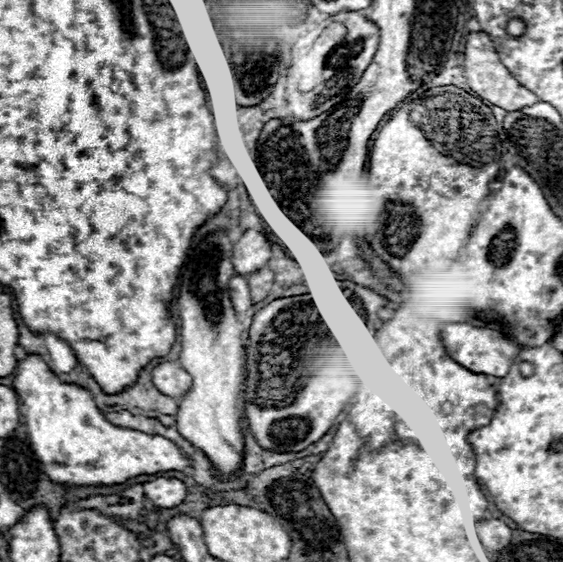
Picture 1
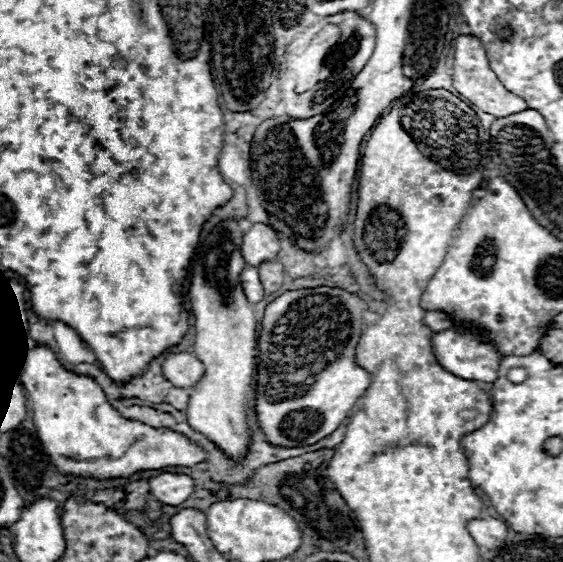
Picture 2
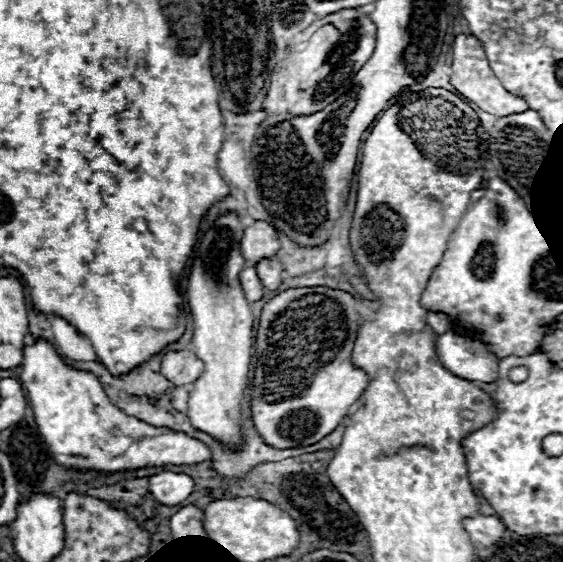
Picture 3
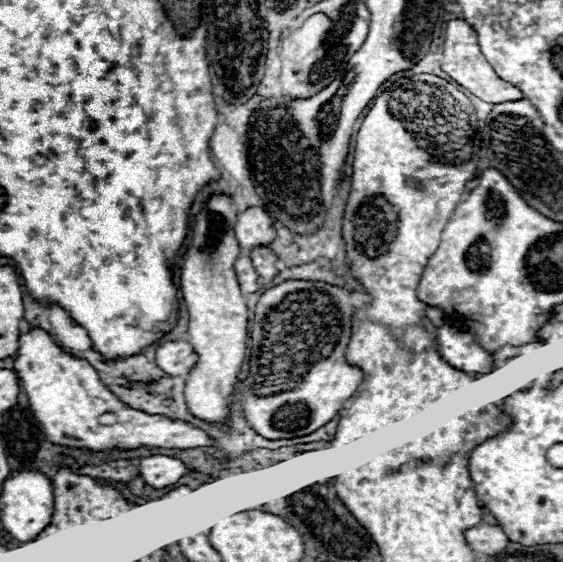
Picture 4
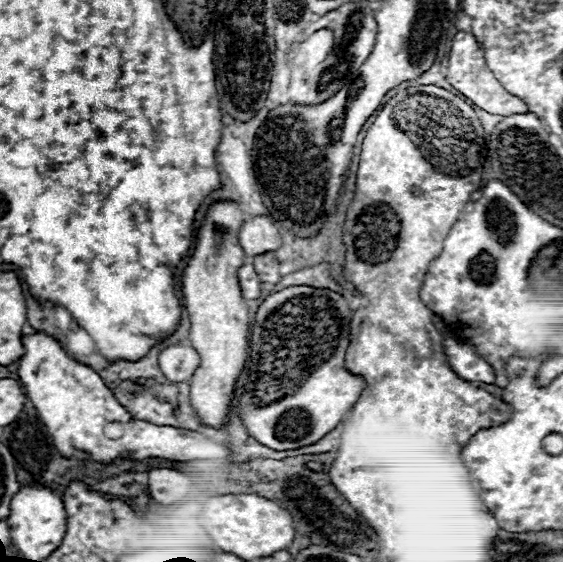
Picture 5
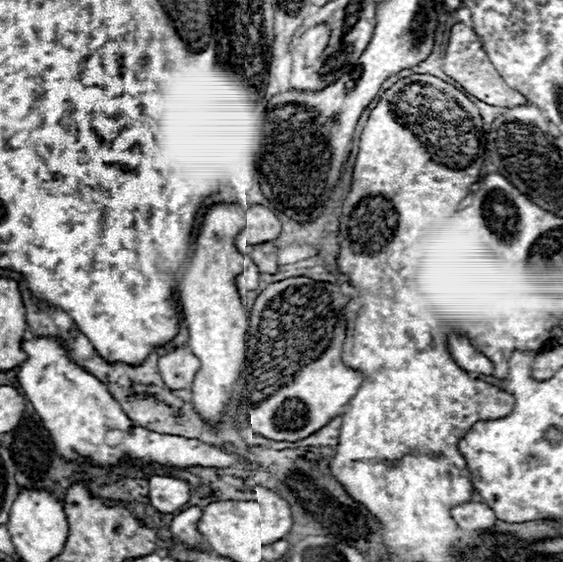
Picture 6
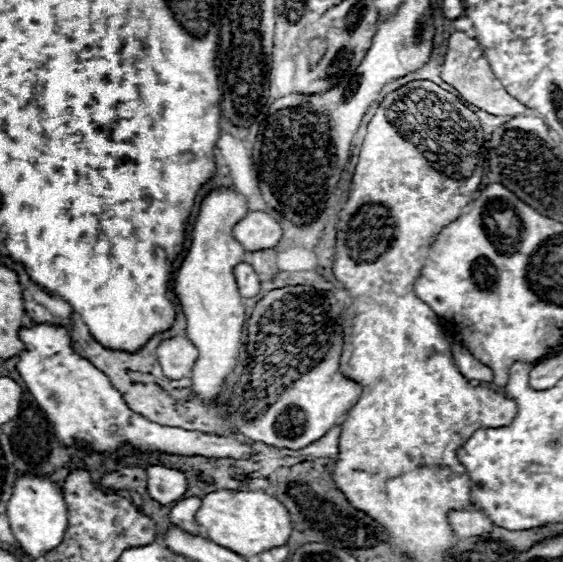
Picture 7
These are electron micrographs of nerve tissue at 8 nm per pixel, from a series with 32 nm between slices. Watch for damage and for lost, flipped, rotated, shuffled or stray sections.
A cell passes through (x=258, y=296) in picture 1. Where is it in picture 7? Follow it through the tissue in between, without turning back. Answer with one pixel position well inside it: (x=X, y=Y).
(x=265, y=262)

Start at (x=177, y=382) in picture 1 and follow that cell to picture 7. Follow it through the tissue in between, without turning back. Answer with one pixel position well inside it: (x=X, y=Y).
(x=177, y=357)

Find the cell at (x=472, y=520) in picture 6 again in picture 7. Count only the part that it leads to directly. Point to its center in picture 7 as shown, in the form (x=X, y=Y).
(x=468, y=524)

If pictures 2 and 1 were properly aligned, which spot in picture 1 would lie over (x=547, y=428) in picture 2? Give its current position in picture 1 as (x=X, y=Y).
(x=553, y=425)

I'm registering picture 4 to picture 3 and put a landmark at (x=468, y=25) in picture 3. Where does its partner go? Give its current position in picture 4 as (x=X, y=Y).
(x=461, y=12)

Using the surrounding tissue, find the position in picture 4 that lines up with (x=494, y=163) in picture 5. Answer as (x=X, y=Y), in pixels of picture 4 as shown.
(x=488, y=152)

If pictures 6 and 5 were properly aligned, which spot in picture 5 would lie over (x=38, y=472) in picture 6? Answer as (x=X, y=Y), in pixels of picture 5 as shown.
(x=37, y=464)

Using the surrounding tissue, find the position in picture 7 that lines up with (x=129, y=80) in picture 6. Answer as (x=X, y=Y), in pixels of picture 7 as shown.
(x=128, y=72)

